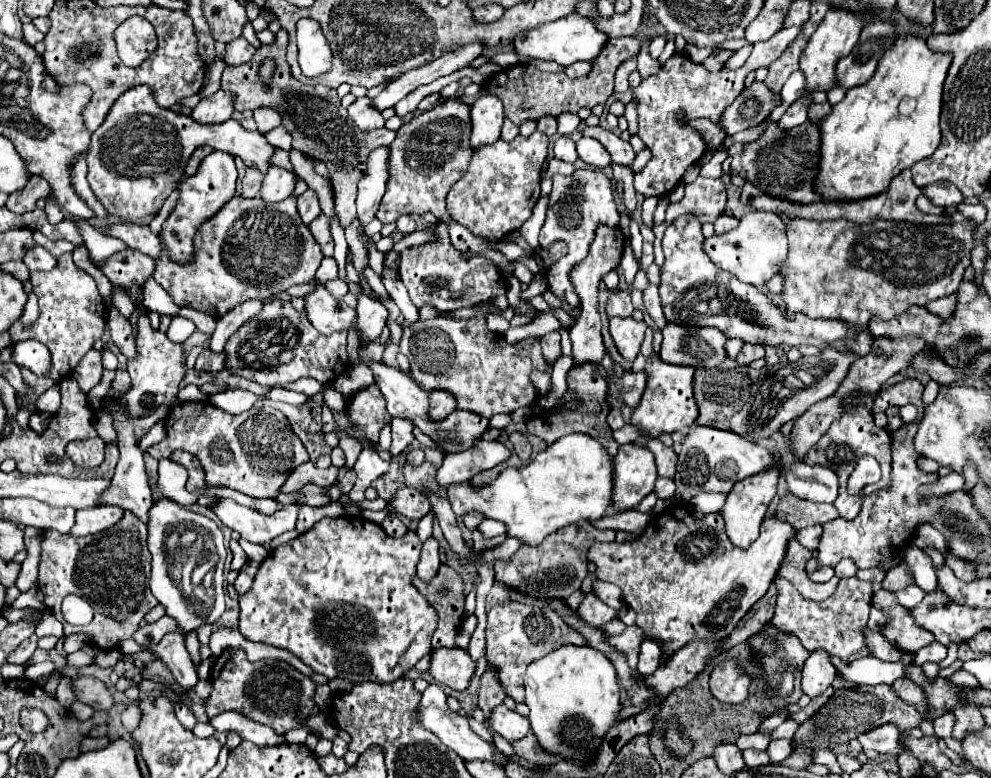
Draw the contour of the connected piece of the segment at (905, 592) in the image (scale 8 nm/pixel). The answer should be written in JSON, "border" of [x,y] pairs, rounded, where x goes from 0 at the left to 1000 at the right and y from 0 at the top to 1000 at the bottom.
{"border":[[[918,752],[918,754],[910,757],[910,760],[904,760],[904,767],[906,767],[906,775],[910,775],[916,783],[920,783],[926,775],[930,775],[930,770],[934,767],[934,760],[928,757],[926,752]]]}

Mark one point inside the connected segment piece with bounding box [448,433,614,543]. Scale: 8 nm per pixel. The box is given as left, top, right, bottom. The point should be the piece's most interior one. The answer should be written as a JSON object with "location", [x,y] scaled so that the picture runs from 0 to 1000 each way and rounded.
{"location":[578,616]}

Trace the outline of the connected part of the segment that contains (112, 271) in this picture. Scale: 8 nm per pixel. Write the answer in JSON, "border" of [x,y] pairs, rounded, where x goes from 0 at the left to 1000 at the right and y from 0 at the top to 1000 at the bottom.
{"border":[[[135,320],[115,325],[111,335],[99,341],[99,346],[113,361],[113,366],[121,366],[131,371],[131,364],[143,366],[149,353],[155,348],[155,335]]]}

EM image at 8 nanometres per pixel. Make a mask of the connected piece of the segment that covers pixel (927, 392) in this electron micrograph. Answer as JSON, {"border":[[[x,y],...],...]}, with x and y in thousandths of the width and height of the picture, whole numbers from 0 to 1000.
{"border":[[[938,488],[932,497],[931,508],[930,508],[930,514],[933,519],[933,522],[937,522],[942,517],[945,513],[947,504],[948,504],[948,495],[941,490]]]}

